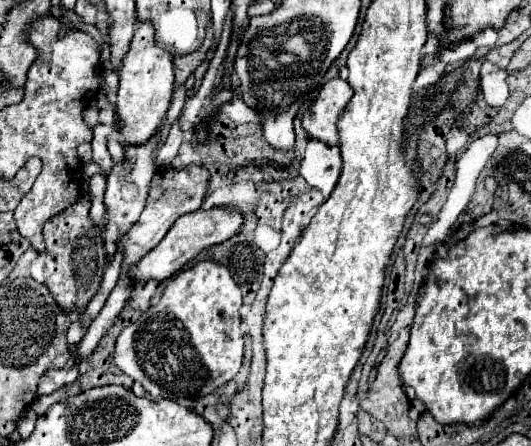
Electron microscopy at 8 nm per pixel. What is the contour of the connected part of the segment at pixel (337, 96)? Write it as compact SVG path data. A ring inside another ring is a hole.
M334 77L324 83L320 89L310 113L302 119L302 127L312 139L318 139L326 145L338 145L336 121L352 97L352 87L348 81Z

